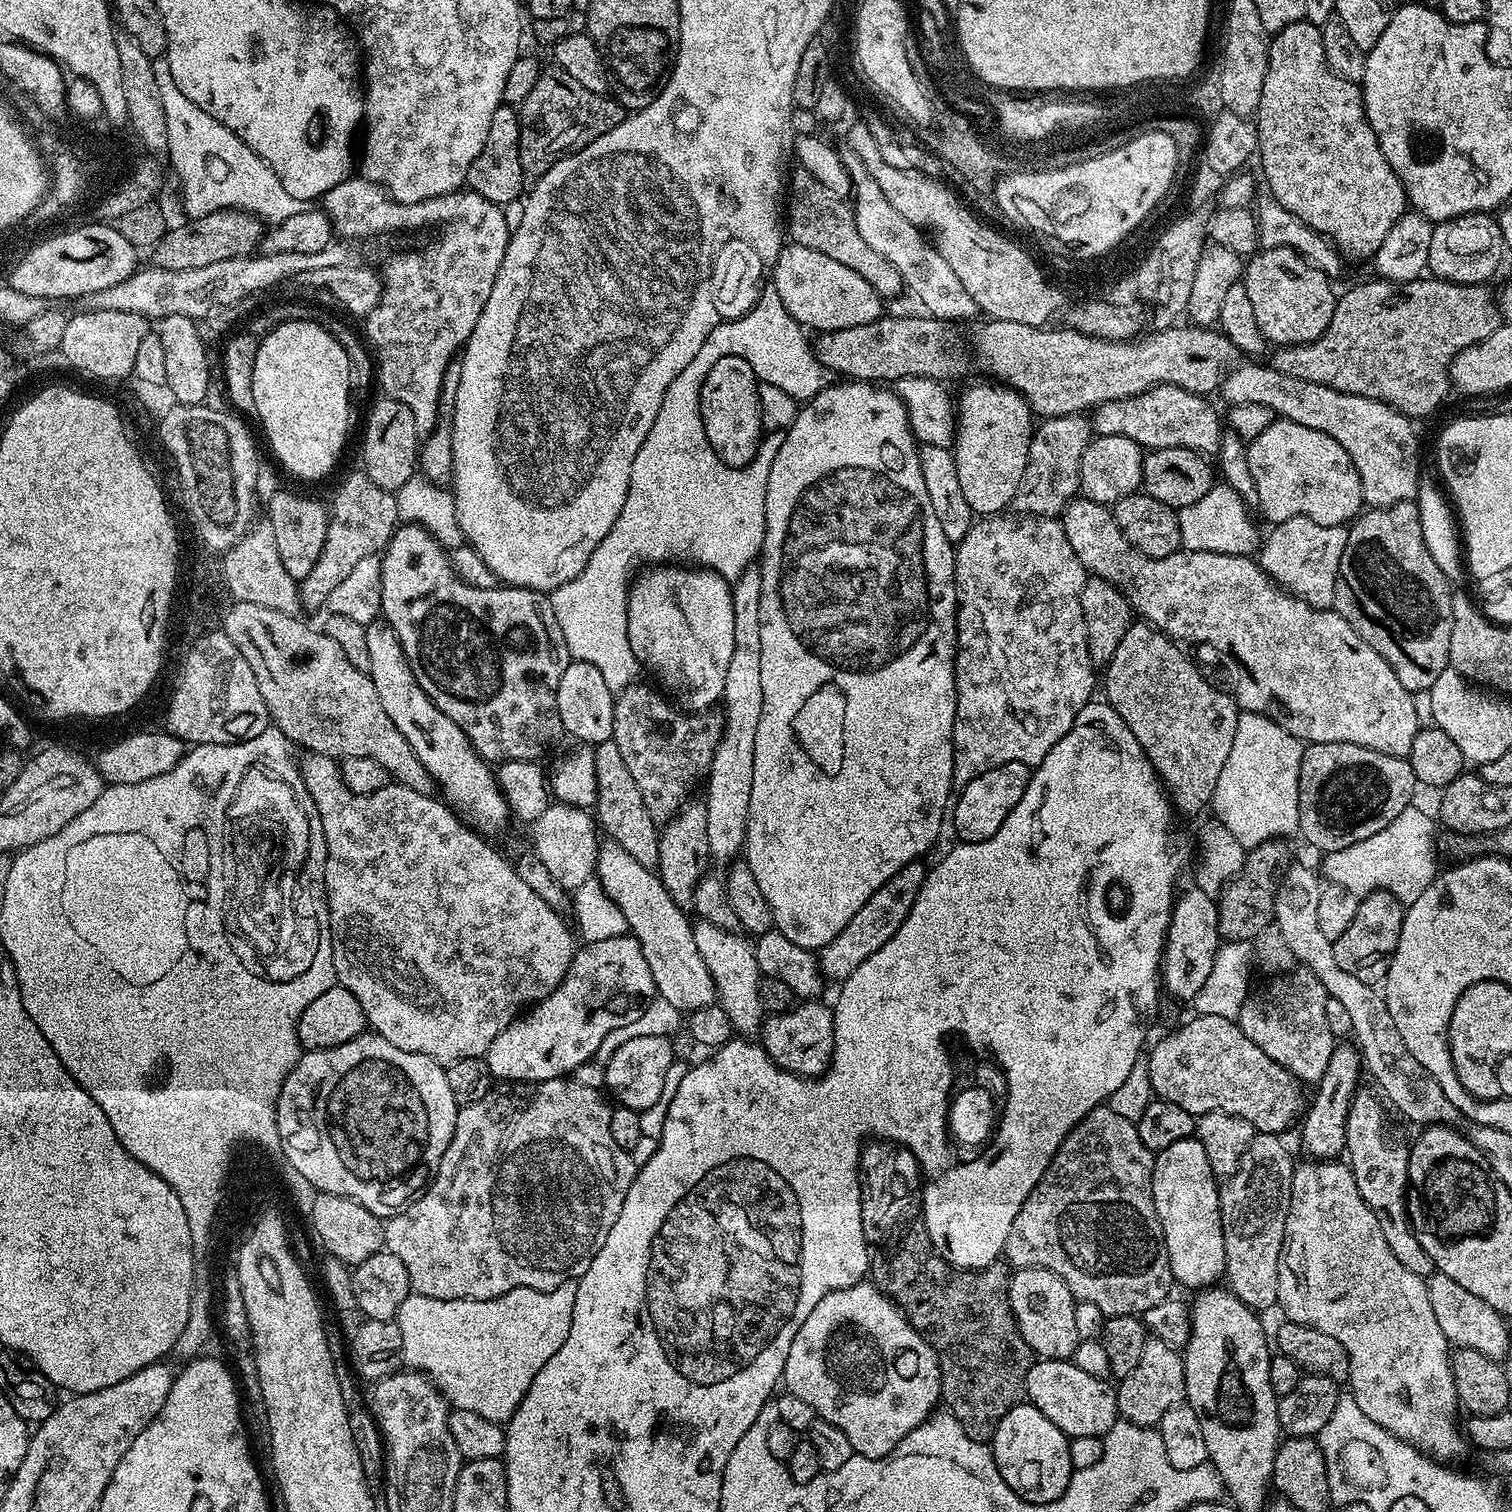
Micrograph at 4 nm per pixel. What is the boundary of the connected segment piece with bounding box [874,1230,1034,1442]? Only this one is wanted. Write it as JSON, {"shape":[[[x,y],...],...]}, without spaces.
{"shape":[[[927,1231],[912,1232],[900,1244],[900,1249],[892,1256],[892,1272],[884,1264],[875,1265],[874,1283],[900,1313],[910,1322],[916,1333],[936,1351],[940,1363],[940,1390],[947,1411],[966,1431],[971,1440],[988,1442],[996,1423],[1010,1409],[1021,1403],[1024,1396],[1024,1383],[1030,1366],[1034,1363],[1032,1347],[1022,1338],[1020,1328],[1010,1306],[1008,1282],[1010,1272],[1003,1263],[991,1264],[988,1268],[957,1270],[940,1257],[932,1247]]]}

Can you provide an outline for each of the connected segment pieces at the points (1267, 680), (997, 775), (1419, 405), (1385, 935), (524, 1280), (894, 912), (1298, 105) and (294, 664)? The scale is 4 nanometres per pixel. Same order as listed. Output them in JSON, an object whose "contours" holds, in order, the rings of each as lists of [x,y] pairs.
{"contours":[[[[1077,498],[1065,507],[1062,513],[1062,523],[1066,538],[1070,542],[1070,546],[1078,558],[1078,562],[1084,568],[1085,573],[1110,582],[1127,598],[1129,604],[1132,605],[1139,615],[1140,612],[1144,615],[1141,617],[1147,623],[1151,624],[1153,628],[1160,629],[1167,636],[1171,636],[1173,640],[1183,642],[1185,645],[1209,644],[1214,651],[1221,652],[1224,655],[1224,660],[1228,663],[1228,680],[1232,683],[1232,688],[1230,687],[1231,695],[1243,711],[1260,712],[1263,716],[1270,717],[1278,726],[1282,726],[1290,734],[1294,734],[1300,739],[1301,742],[1307,742],[1308,744],[1350,742],[1358,746],[1373,748],[1382,754],[1407,757],[1410,746],[1414,746],[1416,733],[1422,727],[1418,716],[1415,714],[1414,702],[1412,701],[1413,693],[1404,689],[1402,682],[1398,682],[1394,670],[1390,670],[1388,663],[1370,645],[1362,642],[1362,638],[1358,638],[1356,631],[1335,610],[1312,608],[1306,602],[1296,599],[1295,596],[1272,583],[1268,579],[1268,575],[1263,572],[1259,563],[1252,556],[1231,556],[1230,554],[1181,550],[1170,554],[1166,558],[1158,558],[1157,560],[1150,558],[1138,551],[1122,534],[1122,530],[1118,530],[1118,522],[1114,522],[1112,509],[1107,504],[1099,504],[1085,498]]],[[[1006,762],[1002,766],[994,766],[994,770],[986,770],[986,774],[978,774],[974,782],[963,785],[959,789],[960,797],[958,792],[950,812],[957,837],[964,844],[973,844],[998,834],[998,826],[1002,826],[1002,822],[1011,816],[1014,806],[1022,802],[1022,794],[1026,794],[1026,786],[1032,781],[1033,775],[1033,769],[1027,764]]],[[[1371,278],[1365,284],[1356,284],[1349,292],[1340,292],[1336,301],[1336,309],[1330,318],[1330,326],[1326,326],[1326,330],[1317,340],[1312,340],[1308,344],[1293,344],[1291,346],[1280,346],[1271,353],[1271,367],[1276,368],[1282,374],[1290,374],[1294,378],[1302,378],[1306,382],[1314,382],[1321,384],[1327,388],[1333,388],[1339,392],[1346,394],[1358,394],[1366,398],[1374,398],[1380,400],[1384,404],[1388,404],[1397,412],[1404,413],[1409,418],[1417,418],[1416,416],[1428,416],[1450,393],[1450,377],[1448,368],[1452,364],[1452,360],[1464,348],[1474,346],[1478,342],[1488,340],[1490,334],[1494,334],[1494,330],[1498,330],[1502,323],[1500,315],[1499,303],[1494,299],[1494,292],[1488,289],[1484,284],[1452,284],[1449,280],[1437,280],[1435,278],[1421,278],[1418,280],[1382,280],[1379,278]]],[[[1372,892],[1361,899],[1358,914],[1354,914],[1350,926],[1334,941],[1334,959],[1346,974],[1362,978],[1362,982],[1379,985],[1388,975],[1388,963],[1398,946],[1398,938],[1404,921],[1405,905],[1400,904],[1386,892]]],[[[573,1078],[508,1082],[493,1087],[492,1092],[482,1098],[482,1102],[465,1104],[457,1111],[452,1141],[446,1154],[442,1154],[442,1162],[432,1177],[432,1183],[384,1226],[387,1251],[402,1258],[402,1266],[406,1266],[408,1282],[415,1295],[439,1300],[493,1300],[515,1288],[533,1288],[546,1292],[562,1286],[562,1282],[567,1280],[579,1281],[580,1276],[590,1270],[594,1254],[602,1250],[602,1242],[606,1242],[610,1226],[614,1226],[618,1214],[622,1214],[622,1202],[626,1202],[626,1194],[636,1181],[638,1171],[638,1164],[632,1161],[633,1153],[622,1150],[622,1146],[614,1143],[614,1137],[610,1134],[612,1108],[600,1096],[599,1091],[579,1085]]],[[[913,862],[898,870],[898,874],[887,880],[869,898],[866,906],[862,906],[862,910],[858,910],[858,914],[854,914],[854,918],[846,922],[842,934],[838,934],[838,938],[831,940],[819,953],[820,971],[829,981],[844,981],[847,976],[854,974],[854,970],[858,970],[858,966],[862,966],[862,962],[866,962],[866,958],[870,958],[870,954],[882,950],[882,946],[886,946],[886,942],[890,942],[890,938],[898,934],[898,926],[906,922],[918,898],[918,890],[922,890],[924,885],[926,868],[922,865],[923,863]]],[[[1309,20],[1294,22],[1271,37],[1266,82],[1262,82],[1262,98],[1254,113],[1254,123],[1258,161],[1264,167],[1271,199],[1328,239],[1347,259],[1375,257],[1394,222],[1406,211],[1404,183],[1386,162],[1386,154],[1382,154],[1364,109],[1361,85],[1328,69],[1320,28]]],[[[246,601],[235,603],[229,612],[229,637],[235,640],[238,654],[242,654],[246,662],[250,662],[250,670],[254,670],[254,678],[258,678],[258,690],[262,690],[262,702],[266,702],[271,723],[280,727],[281,734],[285,736],[281,737],[285,741],[293,745],[301,744],[308,752],[340,760],[374,758],[374,762],[385,768],[395,783],[427,796],[437,791],[438,785],[430,770],[426,770],[426,766],[418,762],[418,754],[410,750],[410,742],[402,738],[402,730],[398,730],[398,726],[390,722],[390,714],[386,714],[382,701],[378,699],[378,690],[374,690],[372,677],[349,662],[334,638],[330,638],[319,627],[311,628],[310,625],[303,624],[296,616],[287,616],[276,609]]]]}

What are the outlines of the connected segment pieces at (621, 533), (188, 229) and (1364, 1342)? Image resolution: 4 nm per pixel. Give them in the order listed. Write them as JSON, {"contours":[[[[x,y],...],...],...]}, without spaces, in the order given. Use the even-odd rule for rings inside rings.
{"contours":[[[[720,323],[708,335],[706,342],[702,342],[702,347],[698,349],[698,354],[694,354],[694,358],[690,358],[690,362],[686,362],[686,370],[682,370],[682,374],[678,374],[678,378],[674,378],[674,382],[670,382],[670,386],[662,398],[662,406],[654,418],[654,426],[650,426],[650,434],[646,434],[646,442],[642,442],[638,454],[634,458],[634,466],[630,470],[630,490],[626,494],[626,506],[622,506],[622,514],[618,514],[618,522],[614,522],[610,534],[606,534],[606,538],[602,538],[602,542],[596,547],[594,554],[588,559],[586,566],[576,577],[560,588],[552,589],[550,593],[554,614],[558,618],[560,629],[562,630],[567,655],[572,660],[585,660],[594,666],[598,666],[598,670],[602,670],[602,678],[606,678],[606,686],[610,686],[610,690],[614,694],[623,692],[629,684],[637,679],[636,668],[638,669],[638,661],[635,654],[630,650],[630,642],[628,641],[628,589],[630,587],[630,577],[633,575],[632,567],[635,566],[636,559],[652,560],[648,562],[691,562],[693,565],[703,566],[716,572],[729,582],[735,582],[750,567],[753,561],[761,555],[764,546],[768,464],[753,462],[747,464],[745,468],[731,468],[728,464],[723,464],[720,461],[718,454],[710,446],[710,442],[704,438],[704,427],[700,417],[700,391],[710,366],[714,366],[714,362],[718,362],[718,358],[726,358],[724,355],[724,327]]],[[[227,208],[222,212],[211,212],[208,216],[197,216],[180,224],[169,227],[162,239],[151,249],[151,263],[166,270],[194,270],[198,266],[210,266],[210,262],[226,262],[230,258],[251,256],[257,251],[266,235],[266,224],[259,216],[251,216],[249,212],[235,212]]],[[[1304,1162],[1304,1164],[1295,1169],[1292,1174],[1292,1197],[1290,1198],[1290,1210],[1288,1211],[1288,1217],[1286,1218],[1286,1230],[1284,1231],[1284,1254],[1280,1258],[1280,1273],[1278,1274],[1278,1290],[1280,1291],[1280,1299],[1278,1301],[1279,1307],[1284,1307],[1284,1312],[1289,1321],[1293,1324],[1309,1324],[1314,1326],[1318,1330],[1322,1330],[1326,1334],[1334,1334],[1334,1338],[1338,1338],[1338,1342],[1342,1342],[1342,1346],[1348,1351],[1348,1361],[1350,1362],[1350,1370],[1348,1371],[1347,1383],[1350,1387],[1350,1393],[1353,1398],[1358,1402],[1359,1409],[1363,1414],[1366,1414],[1367,1418],[1383,1430],[1388,1431],[1391,1435],[1396,1436],[1398,1439],[1403,1440],[1407,1444],[1411,1444],[1417,1448],[1425,1456],[1432,1457],[1437,1462],[1451,1462],[1450,1460],[1460,1460],[1464,1456],[1464,1451],[1470,1448],[1469,1441],[1462,1435],[1462,1428],[1456,1425],[1456,1408],[1458,1412],[1458,1401],[1456,1398],[1456,1387],[1454,1386],[1454,1378],[1452,1377],[1452,1366],[1450,1363],[1450,1343],[1443,1336],[1443,1332],[1438,1321],[1434,1316],[1434,1309],[1430,1304],[1430,1298],[1428,1297],[1428,1285],[1425,1277],[1418,1274],[1410,1274],[1410,1270],[1406,1270],[1406,1266],[1402,1266],[1402,1262],[1398,1262],[1398,1258],[1394,1258],[1394,1253],[1390,1251],[1390,1246],[1386,1246],[1386,1237],[1382,1235],[1382,1226],[1378,1226],[1378,1218],[1374,1218],[1374,1210],[1370,1210],[1370,1206],[1366,1206],[1366,1202],[1362,1198],[1362,1194],[1358,1194],[1358,1182],[1354,1182],[1354,1174],[1351,1167],[1344,1162]]]]}

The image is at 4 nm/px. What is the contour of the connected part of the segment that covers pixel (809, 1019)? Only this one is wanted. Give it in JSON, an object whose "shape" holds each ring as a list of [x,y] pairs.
{"shape":[[[800,1002],[788,1009],[786,1012],[778,1012],[769,1015],[763,1021],[762,1043],[766,1054],[773,1060],[782,1072],[792,1072],[795,1076],[805,1078],[819,1078],[828,1070],[829,1064],[832,1063],[832,1052],[836,1048],[836,1022],[834,1012],[831,1007],[820,1002]]]}

